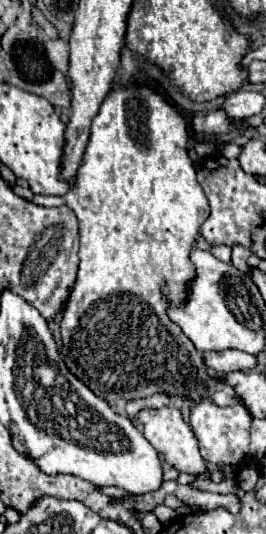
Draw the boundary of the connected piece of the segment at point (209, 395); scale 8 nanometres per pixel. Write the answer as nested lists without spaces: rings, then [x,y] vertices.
[[[124,85],[104,99],[92,121],[90,141],[74,187],[64,197],[34,195],[32,199],[42,207],[68,205],[80,221],[80,267],[60,319],[60,355],[72,375],[112,407],[146,399],[154,393],[188,397],[192,405],[200,403],[200,399],[210,399],[220,407],[242,403],[226,379],[208,373],[198,349],[168,319],[170,305],[178,307],[188,299],[188,287],[196,275],[188,257],[200,225],[210,215],[210,205],[196,181],[186,143],[186,121],[170,103],[144,85]]]

